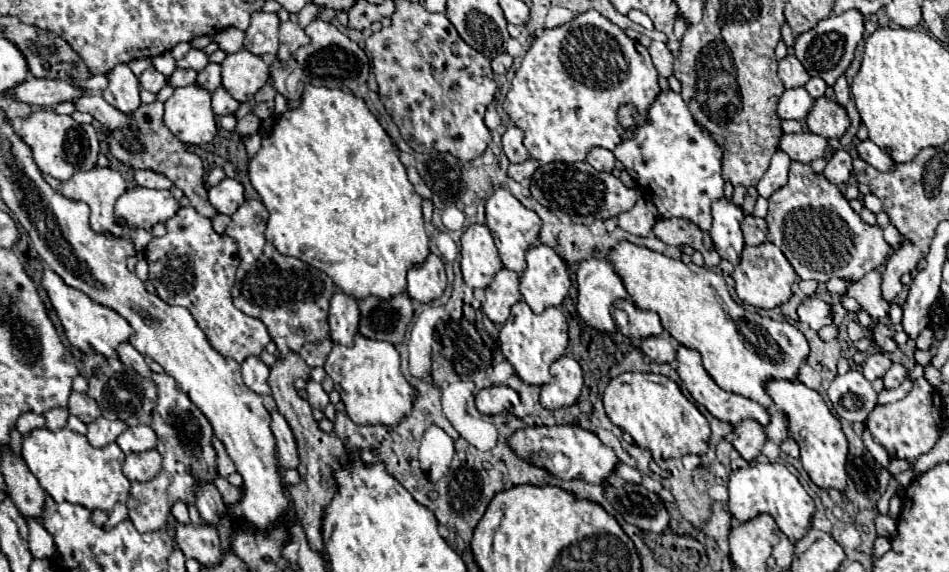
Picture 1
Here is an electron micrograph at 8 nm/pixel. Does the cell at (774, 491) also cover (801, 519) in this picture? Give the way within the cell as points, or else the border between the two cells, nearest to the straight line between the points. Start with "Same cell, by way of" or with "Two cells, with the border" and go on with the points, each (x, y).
Same cell, by way of (792, 498)

